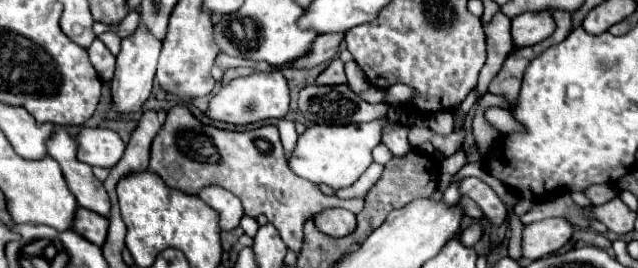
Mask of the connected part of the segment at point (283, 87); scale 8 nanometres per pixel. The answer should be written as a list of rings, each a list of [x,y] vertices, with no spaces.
[[[279,69],[271,73],[253,73],[247,77],[237,77],[219,89],[215,97],[209,101],[207,117],[233,123],[247,125],[261,119],[281,119],[289,111],[289,85]]]

